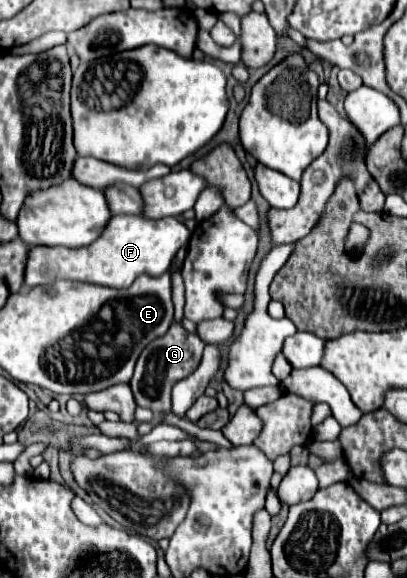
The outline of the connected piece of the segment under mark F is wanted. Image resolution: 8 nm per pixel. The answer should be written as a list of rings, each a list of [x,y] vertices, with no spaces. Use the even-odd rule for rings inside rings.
[[[112,215],[110,223],[104,227],[102,235],[86,245],[86,247],[30,247],[30,255],[26,255],[24,269],[24,285],[34,287],[42,283],[54,283],[58,279],[84,281],[114,289],[126,289],[134,283],[134,279],[142,273],[158,277],[168,267],[172,257],[180,247],[184,247],[190,239],[188,227],[176,217],[164,219],[144,219],[140,215]]]

